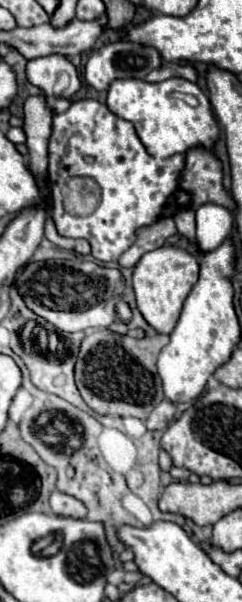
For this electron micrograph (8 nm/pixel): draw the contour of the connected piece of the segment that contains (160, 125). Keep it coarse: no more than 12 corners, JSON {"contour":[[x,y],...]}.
{"contour":[[117,79],[107,107],[153,157],[215,147],[197,83]]}

